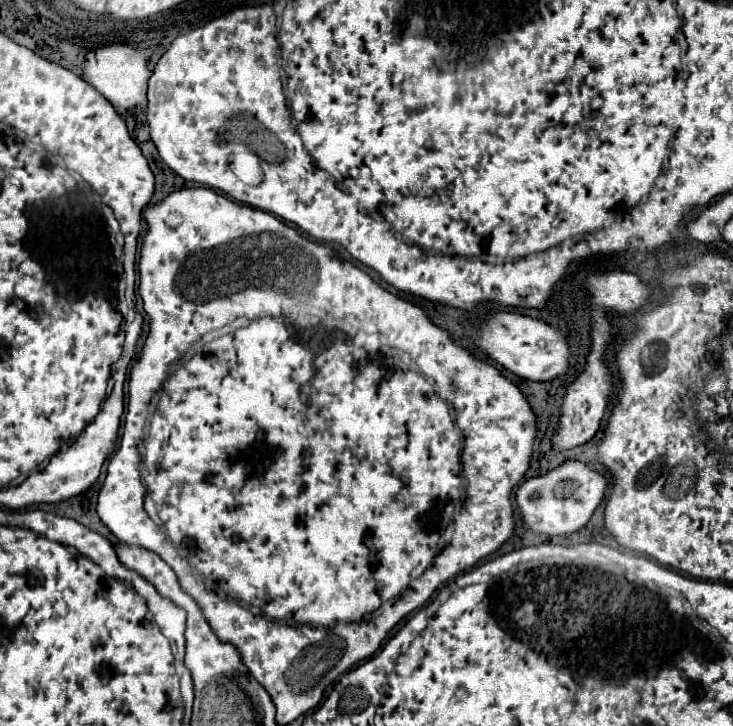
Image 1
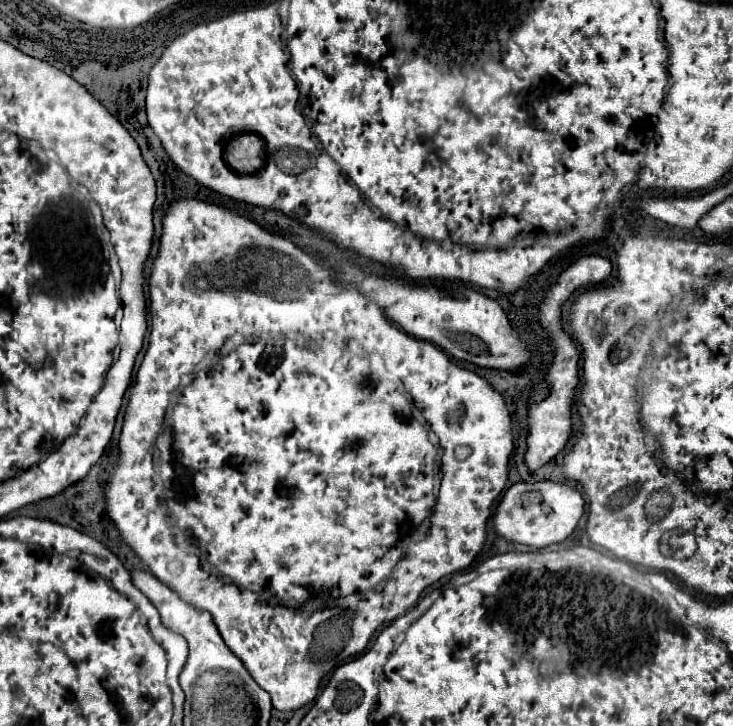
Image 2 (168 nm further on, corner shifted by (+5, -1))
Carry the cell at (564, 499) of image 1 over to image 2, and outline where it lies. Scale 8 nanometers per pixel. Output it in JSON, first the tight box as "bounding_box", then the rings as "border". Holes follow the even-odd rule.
{"bounding_box":[493,480,585,548],"border":[[[541,480],[533,484],[517,482],[505,492],[501,504],[497,506],[493,526],[499,536],[511,542],[527,544],[533,548],[545,548],[549,544],[563,542],[567,536],[571,536],[583,512],[585,512],[583,494],[567,482],[553,482],[553,480]]]}

